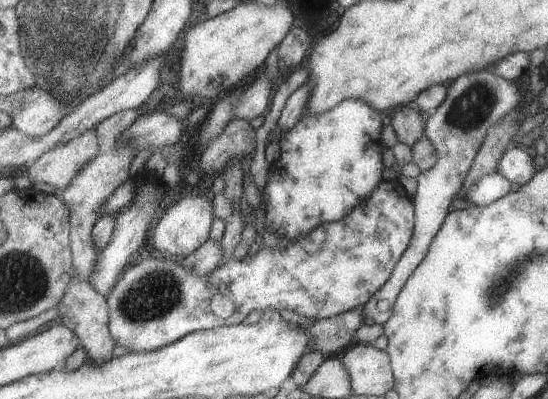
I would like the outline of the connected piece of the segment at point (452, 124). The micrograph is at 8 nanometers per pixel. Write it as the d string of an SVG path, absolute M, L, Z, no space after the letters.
M489 70L473 71L457 77L447 85L447 95L443 103L432 111L431 116L425 121L424 136L431 141L436 151L436 161L433 167L420 172L416 176L416 192L412 197L414 205L414 228L411 241L399 261L395 263L389 279L369 297L362 306L363 319L383 325L393 309L395 298L410 273L425 257L427 248L437 230L441 227L445 216L456 201L458 191L463 185L467 171L471 167L474 155L491 125L495 125L501 115L507 113L521 99L518 89L511 82Z

